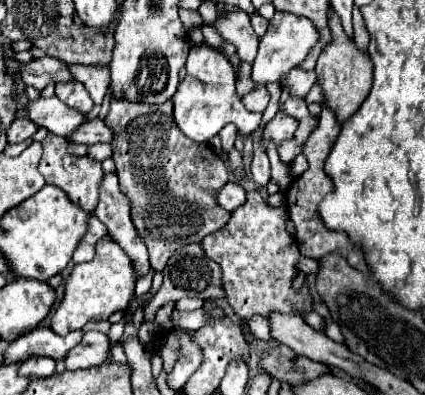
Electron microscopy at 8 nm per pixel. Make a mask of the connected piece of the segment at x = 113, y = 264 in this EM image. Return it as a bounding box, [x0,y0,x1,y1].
[51,235,135,335]

